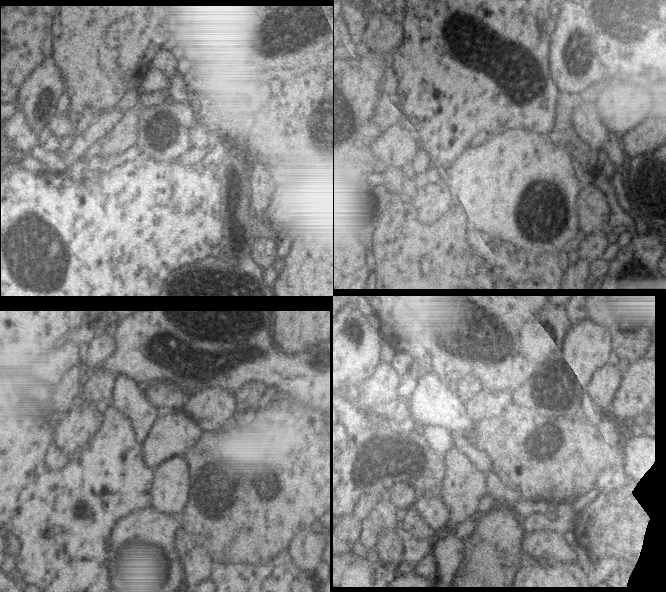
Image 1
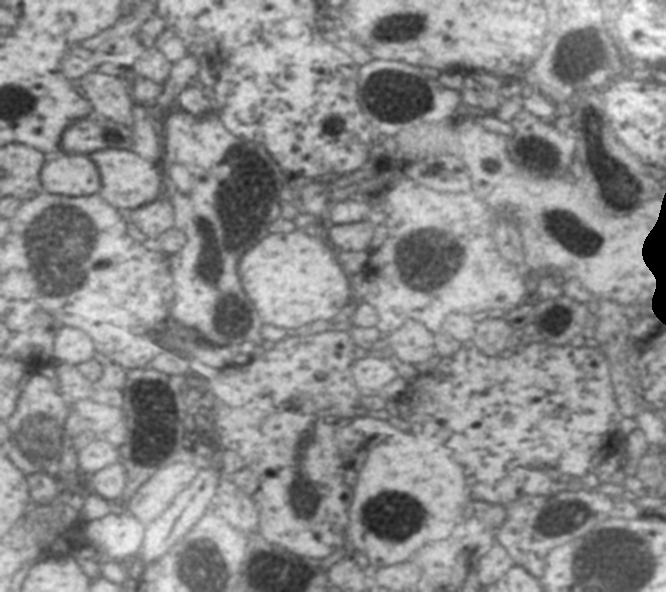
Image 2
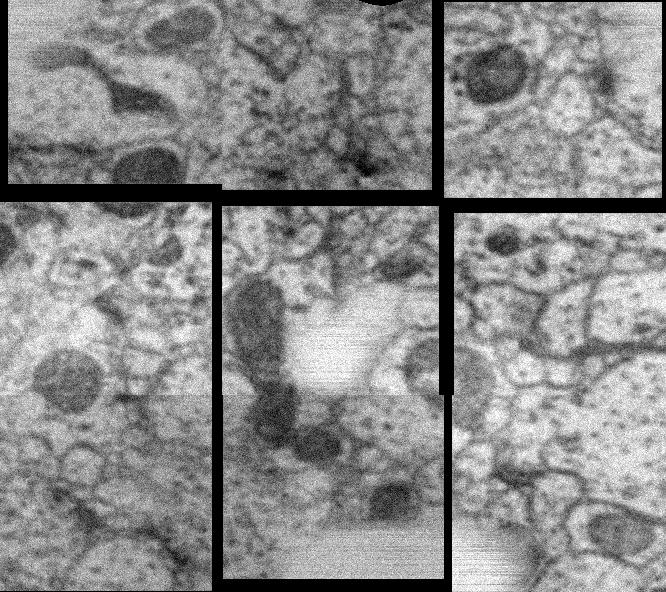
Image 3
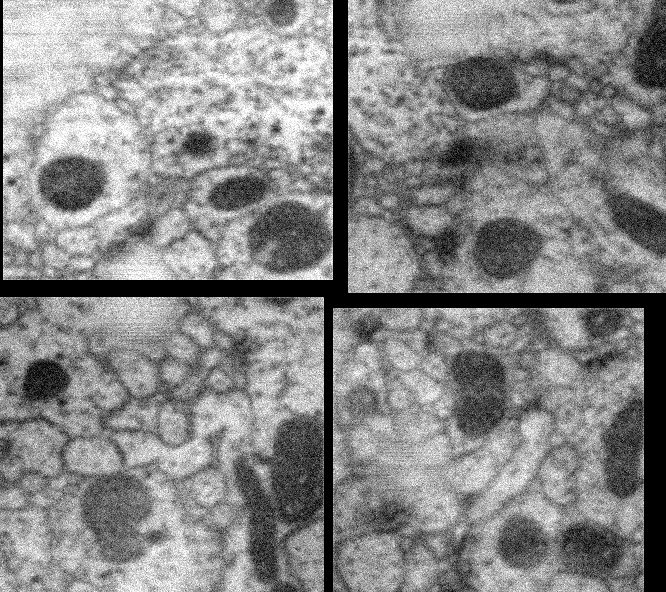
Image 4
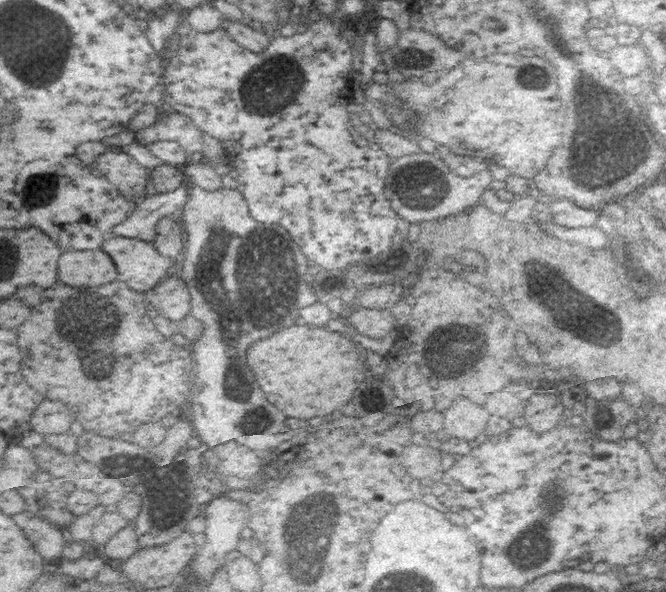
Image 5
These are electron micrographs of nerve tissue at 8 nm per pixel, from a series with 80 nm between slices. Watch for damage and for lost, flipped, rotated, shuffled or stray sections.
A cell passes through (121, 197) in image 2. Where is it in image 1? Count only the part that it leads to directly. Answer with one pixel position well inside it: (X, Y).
(175, 433)

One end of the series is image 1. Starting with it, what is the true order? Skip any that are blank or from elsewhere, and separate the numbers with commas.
1, 5, 4, 2, 3

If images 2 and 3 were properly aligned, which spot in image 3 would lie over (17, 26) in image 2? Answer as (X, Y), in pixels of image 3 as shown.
(487, 152)

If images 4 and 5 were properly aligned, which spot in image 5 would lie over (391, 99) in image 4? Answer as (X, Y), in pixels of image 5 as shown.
(330, 208)

